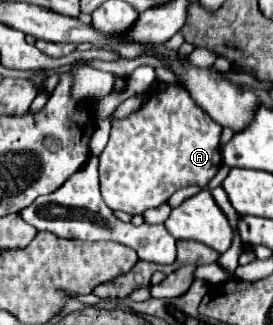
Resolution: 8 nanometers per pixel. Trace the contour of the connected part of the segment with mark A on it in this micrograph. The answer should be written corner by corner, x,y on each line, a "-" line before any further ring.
166,83
164,89
156,89
156,93
126,119
112,119
110,141
100,155
100,193
104,203
112,211
124,211
130,215
142,215
146,209
160,207
170,199
170,195
188,185
196,185
206,189
210,179
218,173
222,165
220,155
220,133
222,127
198,109
198,105
188,97
188,91
176,83

